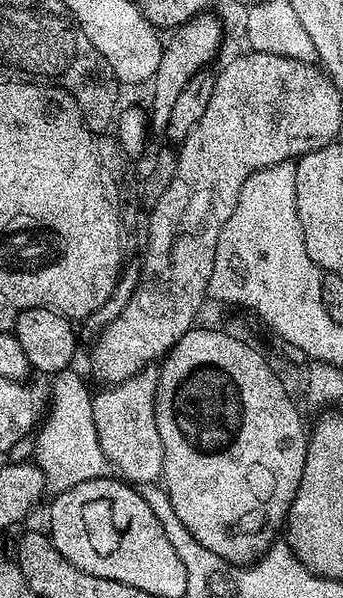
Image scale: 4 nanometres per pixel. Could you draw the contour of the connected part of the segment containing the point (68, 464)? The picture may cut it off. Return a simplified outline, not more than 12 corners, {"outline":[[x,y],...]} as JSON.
{"outline":[[57,372],[35,463],[64,492],[103,480],[110,465],[94,430],[93,389]]}

